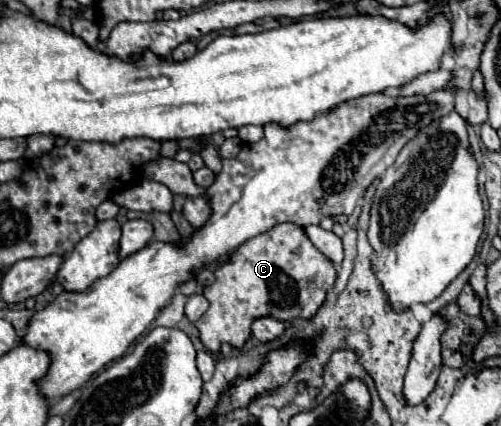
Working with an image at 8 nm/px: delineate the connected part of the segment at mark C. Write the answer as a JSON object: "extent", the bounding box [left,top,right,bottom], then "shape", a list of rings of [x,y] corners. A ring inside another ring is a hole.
{"extent":[195,223,335,353],"shape":[[[281,223],[269,229],[267,233],[261,233],[247,243],[243,243],[223,265],[215,271],[215,283],[205,287],[203,295],[209,301],[209,309],[205,315],[195,321],[195,327],[199,329],[199,339],[205,345],[205,349],[217,353],[221,349],[221,343],[229,343],[233,349],[241,349],[247,339],[251,337],[251,323],[261,317],[273,317],[277,321],[293,321],[297,317],[311,319],[319,307],[325,301],[327,289],[335,283],[335,267],[333,263],[309,241],[305,235],[305,229],[295,223]]]}

